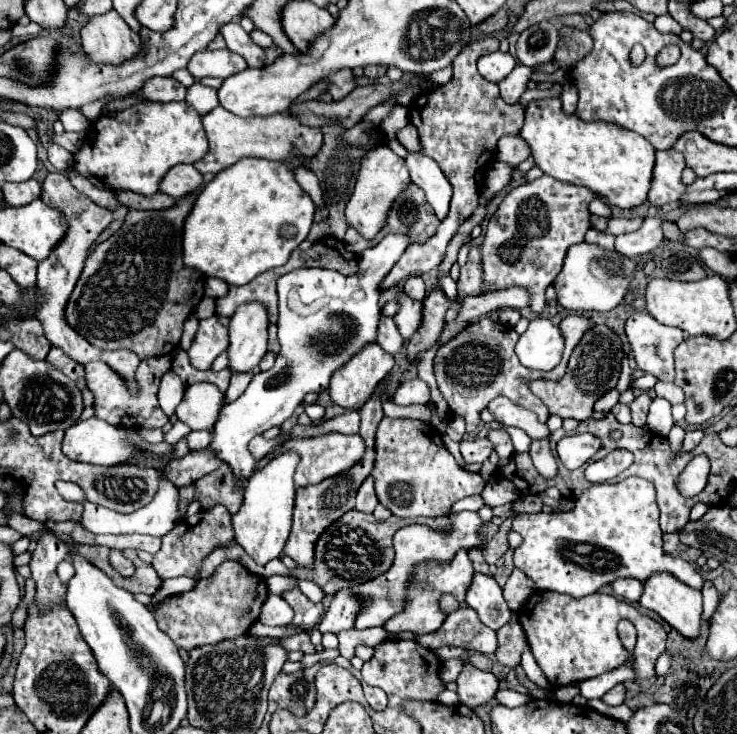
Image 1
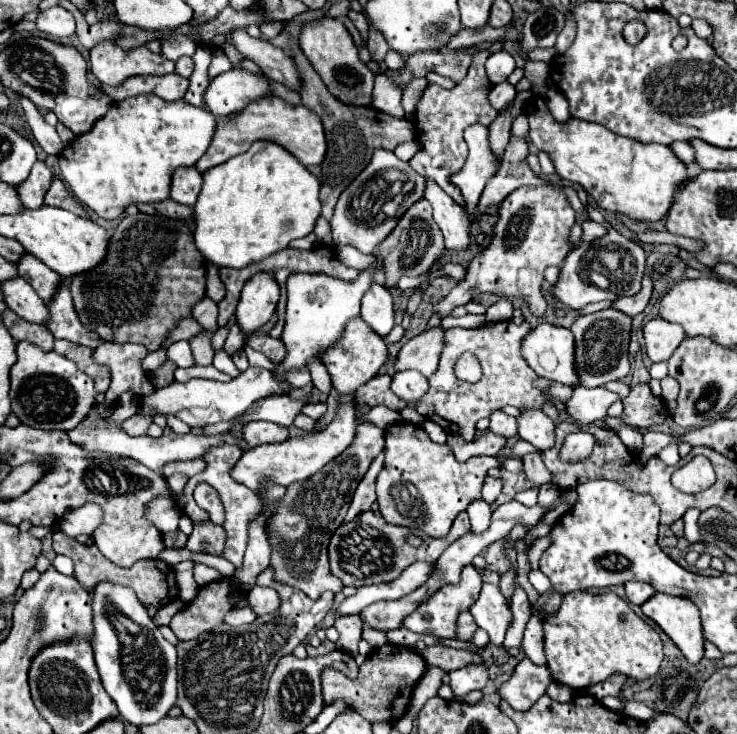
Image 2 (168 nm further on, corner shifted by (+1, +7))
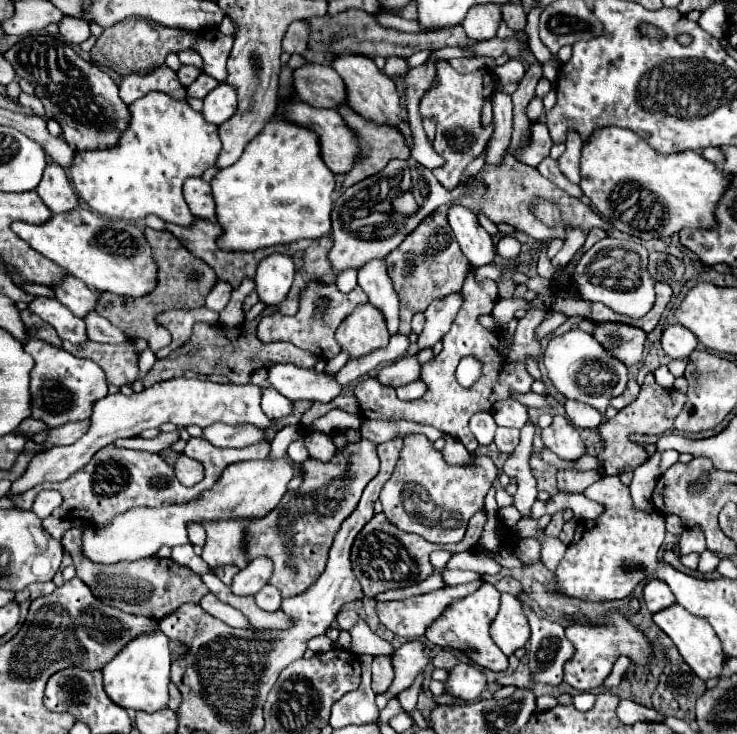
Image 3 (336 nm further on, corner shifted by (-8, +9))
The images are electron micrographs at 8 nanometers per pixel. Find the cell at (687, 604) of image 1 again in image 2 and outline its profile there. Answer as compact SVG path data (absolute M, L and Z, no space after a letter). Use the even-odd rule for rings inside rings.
M656 592L640 608L674 640L688 662L696 664L704 656L700 612L690 598Z

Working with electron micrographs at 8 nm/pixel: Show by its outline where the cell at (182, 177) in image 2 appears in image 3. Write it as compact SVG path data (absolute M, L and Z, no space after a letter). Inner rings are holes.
M201 178L185 180L183 196L195 218L215 220L215 200L211 194L211 186L205 180L201 180Z

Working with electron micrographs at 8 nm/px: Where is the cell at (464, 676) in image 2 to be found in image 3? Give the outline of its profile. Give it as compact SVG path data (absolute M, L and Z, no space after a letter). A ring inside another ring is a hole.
M457 664L455 668L451 668L445 680L445 694L451 694L457 700L473 702L479 698L485 686L487 686L485 676L477 668L469 664Z

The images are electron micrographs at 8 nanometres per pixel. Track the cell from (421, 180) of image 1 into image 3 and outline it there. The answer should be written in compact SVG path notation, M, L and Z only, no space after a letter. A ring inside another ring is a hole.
M451 206L449 210L449 224L457 236L461 252L469 260L471 266L479 268L491 264L495 258L495 246L491 236L483 230L477 216L461 206Z

